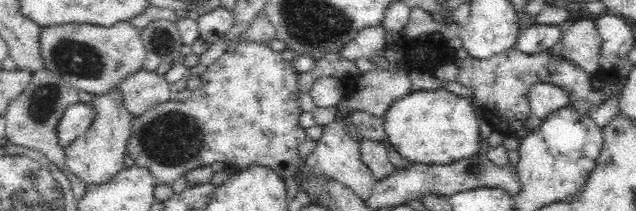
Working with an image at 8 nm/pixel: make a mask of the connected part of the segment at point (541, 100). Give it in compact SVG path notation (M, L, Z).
M546 82L533 85L533 87L529 89L528 98L530 112L527 123L531 125L531 129L533 129L533 127L539 127L541 121L543 121L549 113L571 105L570 93L567 93L557 85Z

